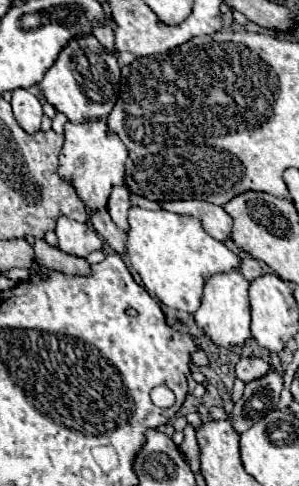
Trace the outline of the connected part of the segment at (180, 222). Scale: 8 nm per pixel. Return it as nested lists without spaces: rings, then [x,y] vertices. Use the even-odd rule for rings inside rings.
[[[129,209],[127,255],[151,295],[167,307],[187,313],[195,313],[199,309],[203,281],[209,275],[239,267],[239,257],[221,241],[207,235],[195,217],[175,215],[165,209]]]

